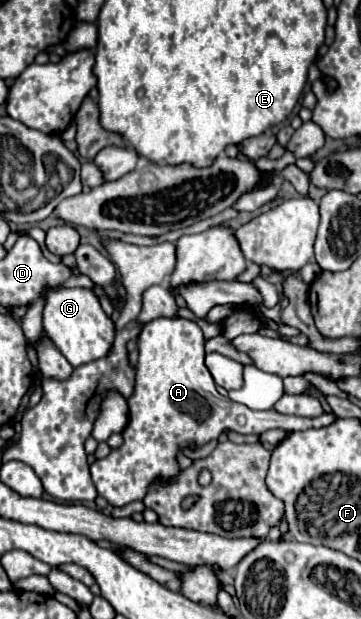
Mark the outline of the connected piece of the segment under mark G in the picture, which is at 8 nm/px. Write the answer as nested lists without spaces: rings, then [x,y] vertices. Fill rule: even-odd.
[[[50,286],[42,292],[44,304],[44,332],[52,338],[54,346],[66,356],[66,360],[76,368],[86,362],[104,358],[114,342],[114,322],[104,314],[98,296],[88,288],[64,288]]]

